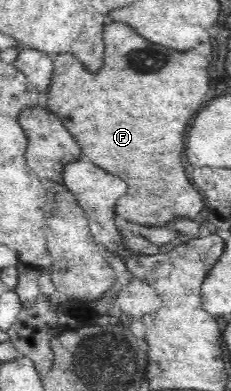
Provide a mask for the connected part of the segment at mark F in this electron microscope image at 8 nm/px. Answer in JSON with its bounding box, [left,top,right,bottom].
[44,23,211,227]

